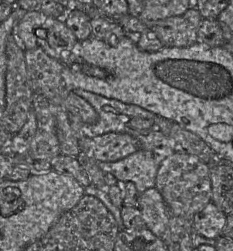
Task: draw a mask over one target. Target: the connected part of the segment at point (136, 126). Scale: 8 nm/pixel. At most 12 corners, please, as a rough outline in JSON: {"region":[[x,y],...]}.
{"region":[[91,91],[73,92],[98,114],[86,136],[125,133],[138,150],[100,170],[139,194],[175,152],[172,121]]}

